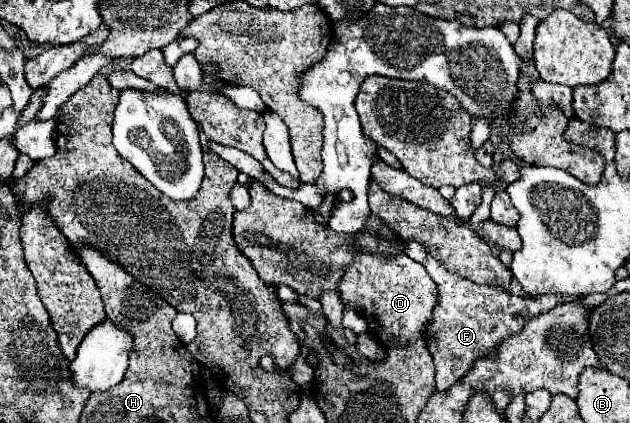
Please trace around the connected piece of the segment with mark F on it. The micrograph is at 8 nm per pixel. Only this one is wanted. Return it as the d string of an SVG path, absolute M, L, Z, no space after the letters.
M405 241L405 253L413 261L421 263L427 269L429 277L437 283L437 305L433 309L433 319L431 323L427 323L423 333L427 349L435 363L437 391L449 389L471 369L477 357L491 355L505 337L519 333L529 319L561 303L581 299L581 295L573 297L573 295L557 295L557 293L525 299L525 297L511 295L505 289L497 289L491 285L477 285L465 277L459 277L457 273L447 271L445 265L439 263L435 257L431 257L427 247L417 241Z

